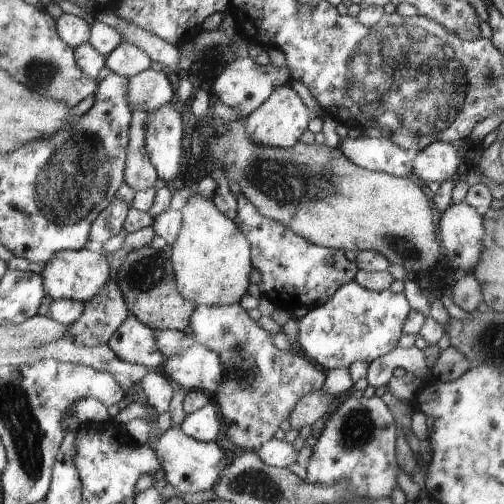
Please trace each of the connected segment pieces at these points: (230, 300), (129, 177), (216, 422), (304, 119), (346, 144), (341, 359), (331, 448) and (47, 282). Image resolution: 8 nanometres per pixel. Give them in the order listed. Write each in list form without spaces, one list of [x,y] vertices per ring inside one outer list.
[[[199,193],[193,194],[182,208],[184,225],[175,244],[172,245],[172,261],[174,262],[174,274],[178,282],[178,289],[183,298],[196,302],[198,305],[220,306],[234,305],[242,302],[241,298],[247,296],[251,288],[251,272],[253,272],[252,246],[250,239],[242,231],[241,227],[231,220],[211,198],[205,198]]]
[[[133,111],[130,128],[130,146],[126,158],[126,184],[137,193],[155,186],[160,176],[151,162],[145,141],[149,112]]]
[[[213,400],[197,412],[187,415],[180,428],[198,441],[211,442],[219,438],[223,421],[219,407]]]
[[[289,84],[280,86],[275,92],[257,109],[245,118],[247,132],[253,142],[268,147],[290,149],[298,144],[301,134],[307,130],[311,122],[311,112],[301,100],[301,96],[290,87]]]
[[[365,136],[345,139],[339,148],[357,165],[370,171],[381,171],[396,177],[413,177],[417,152],[396,145],[389,136]]]
[[[351,281],[341,286],[339,290],[323,305],[308,310],[304,317],[297,320],[297,348],[309,359],[326,371],[348,369],[357,360],[365,360],[368,364],[395,350],[401,336],[404,335],[403,325],[410,316],[411,306],[404,293],[372,291],[361,286],[357,281]]]
[[[350,396],[333,409],[333,413],[320,425],[318,435],[313,453],[307,460],[309,462],[307,480],[328,485],[347,481],[354,486],[354,493],[362,497],[383,498],[393,494],[393,490],[397,488],[397,474],[402,471],[397,464],[397,425],[393,412],[381,397],[361,397],[357,400]]]
[[[87,248],[79,250],[62,250],[45,264],[41,274],[47,294],[57,299],[73,299],[82,303],[91,300],[107,282],[113,279],[109,257]]]

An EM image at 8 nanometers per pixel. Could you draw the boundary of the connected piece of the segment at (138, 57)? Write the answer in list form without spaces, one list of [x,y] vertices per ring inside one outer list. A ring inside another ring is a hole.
[[[123,42],[106,56],[106,67],[115,74],[134,77],[151,68],[152,58],[140,47]]]

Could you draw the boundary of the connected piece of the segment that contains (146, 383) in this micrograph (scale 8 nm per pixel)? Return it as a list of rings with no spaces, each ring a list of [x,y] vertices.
[[[152,370],[142,380],[145,404],[149,404],[159,415],[170,412],[176,389],[177,386],[169,382],[169,377],[160,370]]]

